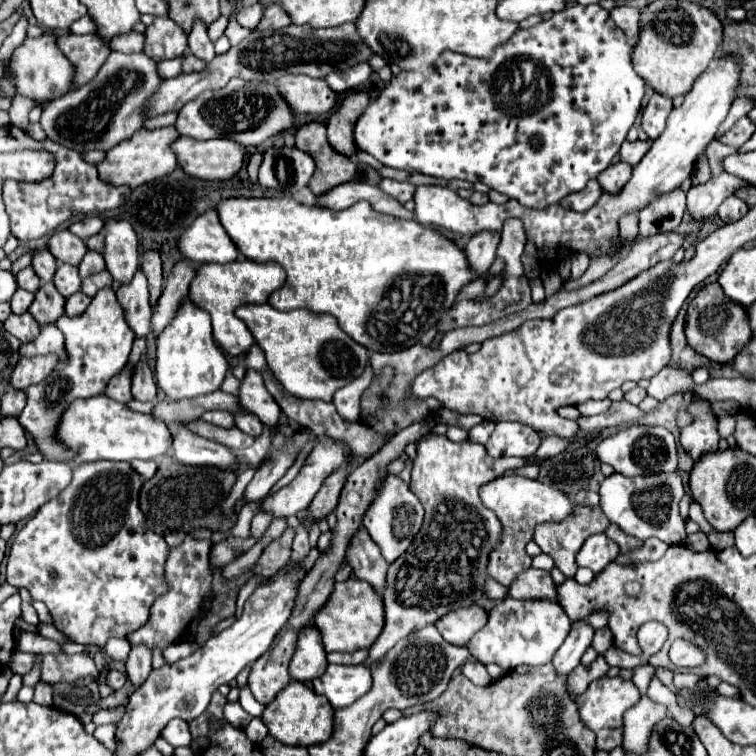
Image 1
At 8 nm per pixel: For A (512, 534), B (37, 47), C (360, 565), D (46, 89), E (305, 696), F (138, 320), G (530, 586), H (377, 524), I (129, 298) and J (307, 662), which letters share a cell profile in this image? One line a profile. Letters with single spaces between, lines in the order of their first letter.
A
B D
C
E
F I
G
H
J

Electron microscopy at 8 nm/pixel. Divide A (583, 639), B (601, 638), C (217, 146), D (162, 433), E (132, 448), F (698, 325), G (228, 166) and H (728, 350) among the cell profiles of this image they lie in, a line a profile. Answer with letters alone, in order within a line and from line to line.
A
B
C G
D E
F H

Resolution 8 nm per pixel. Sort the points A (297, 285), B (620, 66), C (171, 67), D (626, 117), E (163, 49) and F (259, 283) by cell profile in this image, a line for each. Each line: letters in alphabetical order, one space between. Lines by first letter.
A
B D
C
E
F

